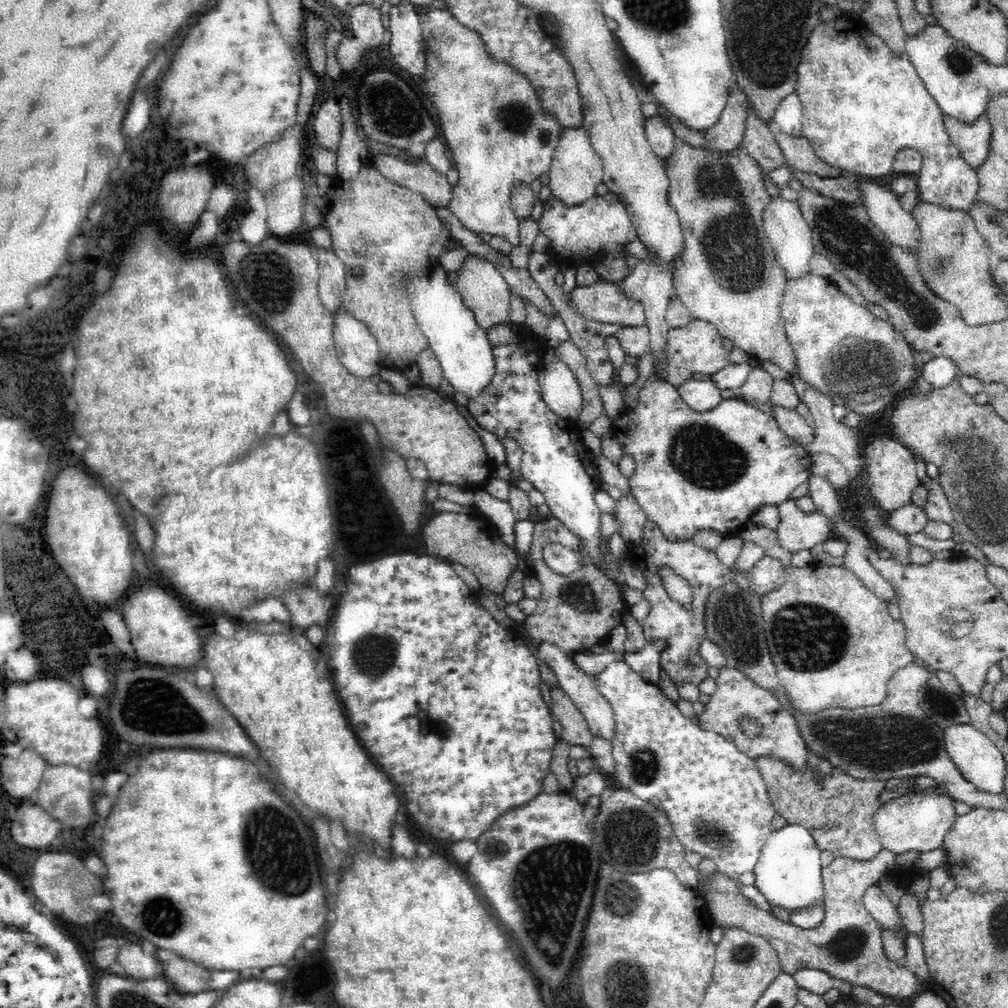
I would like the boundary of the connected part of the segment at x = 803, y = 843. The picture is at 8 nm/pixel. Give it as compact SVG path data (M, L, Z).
M788 824L774 830L760 852L760 860L754 868L756 888L766 896L766 900L786 912L812 910L812 906L824 906L824 878L820 848L814 842L812 832L804 826Z

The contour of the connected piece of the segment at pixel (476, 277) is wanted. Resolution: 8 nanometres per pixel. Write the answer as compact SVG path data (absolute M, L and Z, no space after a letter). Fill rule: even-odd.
M468 254L464 264L458 270L458 282L456 288L460 290L462 298L464 298L464 306L468 306L474 314L476 314L476 322L480 324L480 328L488 334L488 330L496 324L508 324L510 326L510 290L508 290L508 282L502 276L502 272L486 258L476 256L476 254Z

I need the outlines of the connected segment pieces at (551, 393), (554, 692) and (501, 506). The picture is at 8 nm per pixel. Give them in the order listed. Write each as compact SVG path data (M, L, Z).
M546 348L540 368L540 394L544 404L564 420L576 424L584 410L582 386L574 374L556 358L554 348Z
M560 686L550 688L550 696L552 696L554 720L558 720L564 728L562 740L566 740L572 746L580 744L580 746L590 748L594 734L590 732L584 714L578 710L578 706L572 702L572 698Z
M476 488L474 494L476 494L476 498L474 498L476 506L474 506L474 508L478 508L490 522L494 522L494 524L498 526L498 530L500 530L502 542L504 542L508 548L514 548L514 544L516 544L516 540L514 540L514 530L516 530L514 524L516 524L518 520L516 520L516 516L514 516L514 510L512 510L510 502L492 498L490 492L486 492L484 488L482 488L482 490Z

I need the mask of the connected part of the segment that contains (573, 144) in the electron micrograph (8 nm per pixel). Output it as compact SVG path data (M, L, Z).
M584 128L562 130L560 142L554 152L554 160L550 166L550 188L554 198L560 198L568 206L582 204L590 196L596 196L596 186L604 180L604 162L596 156L596 150Z

